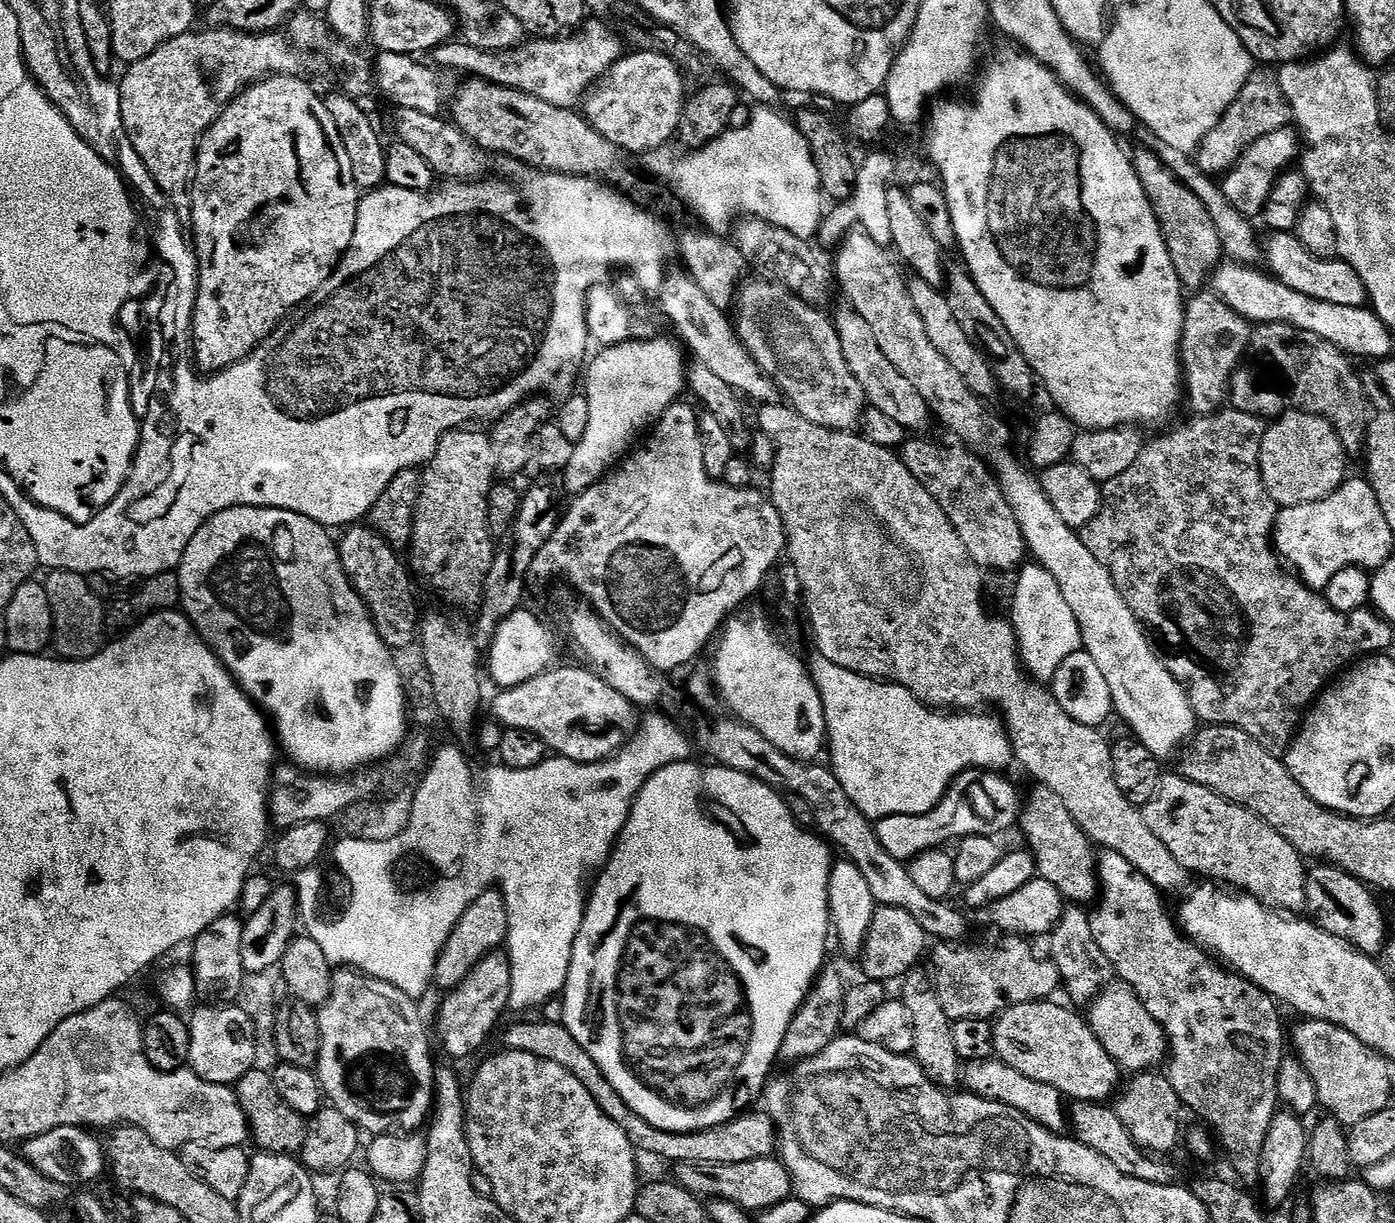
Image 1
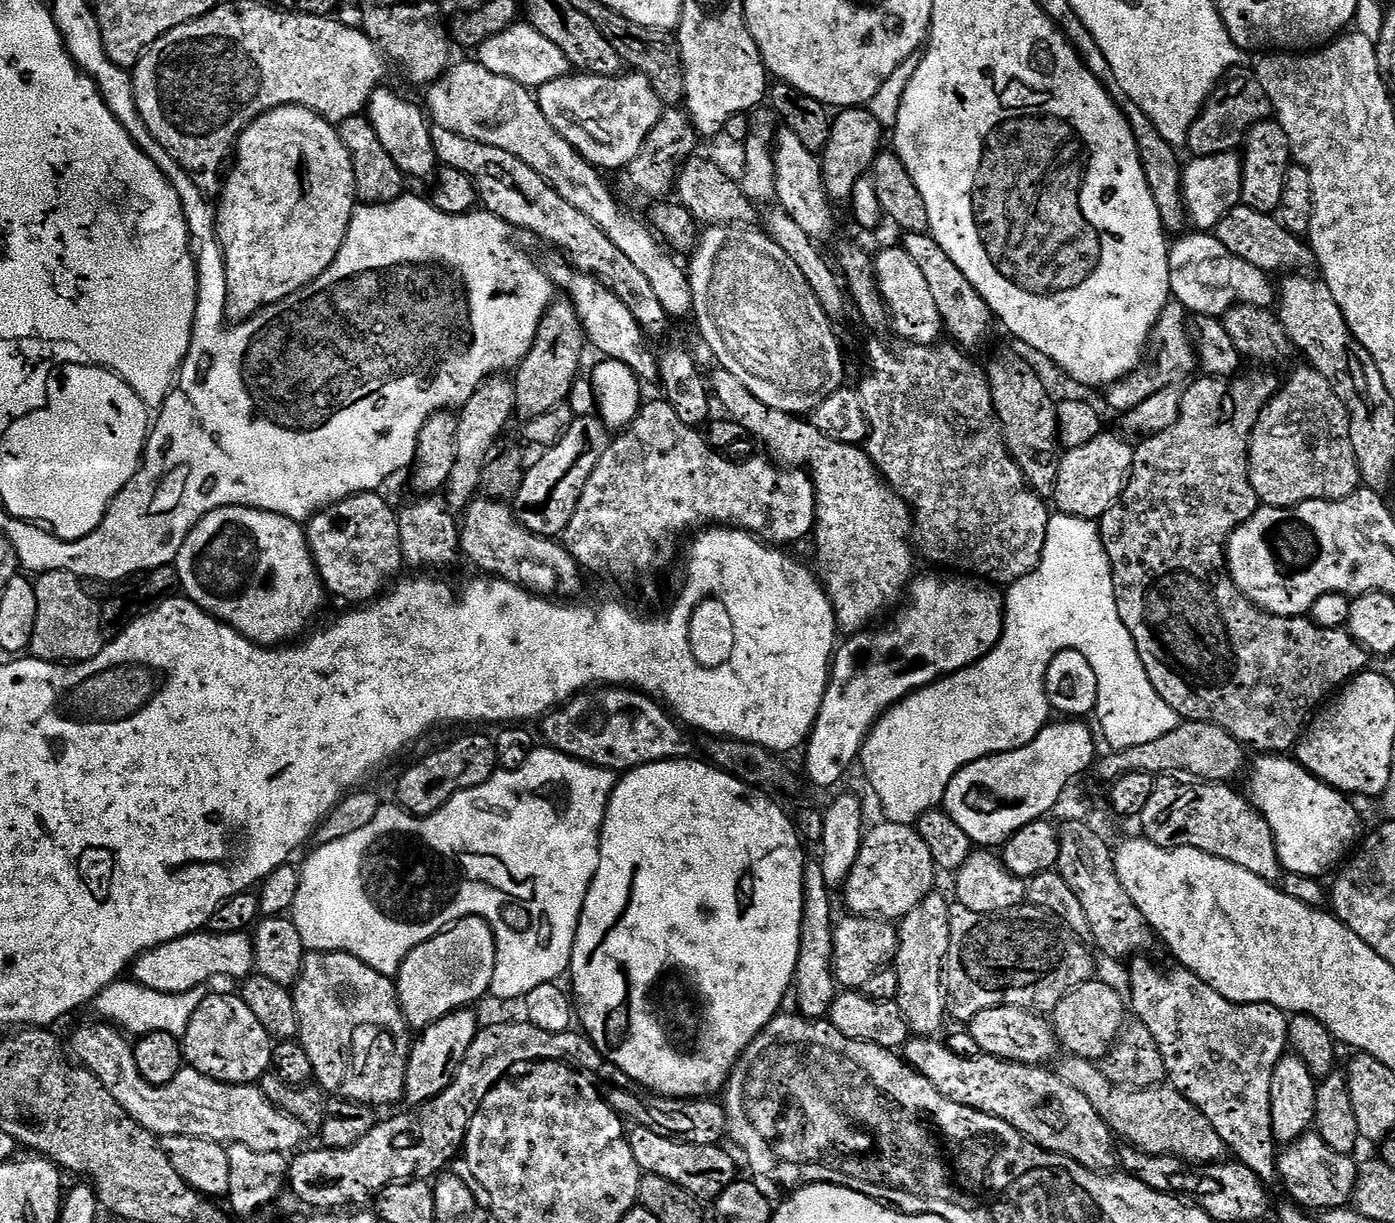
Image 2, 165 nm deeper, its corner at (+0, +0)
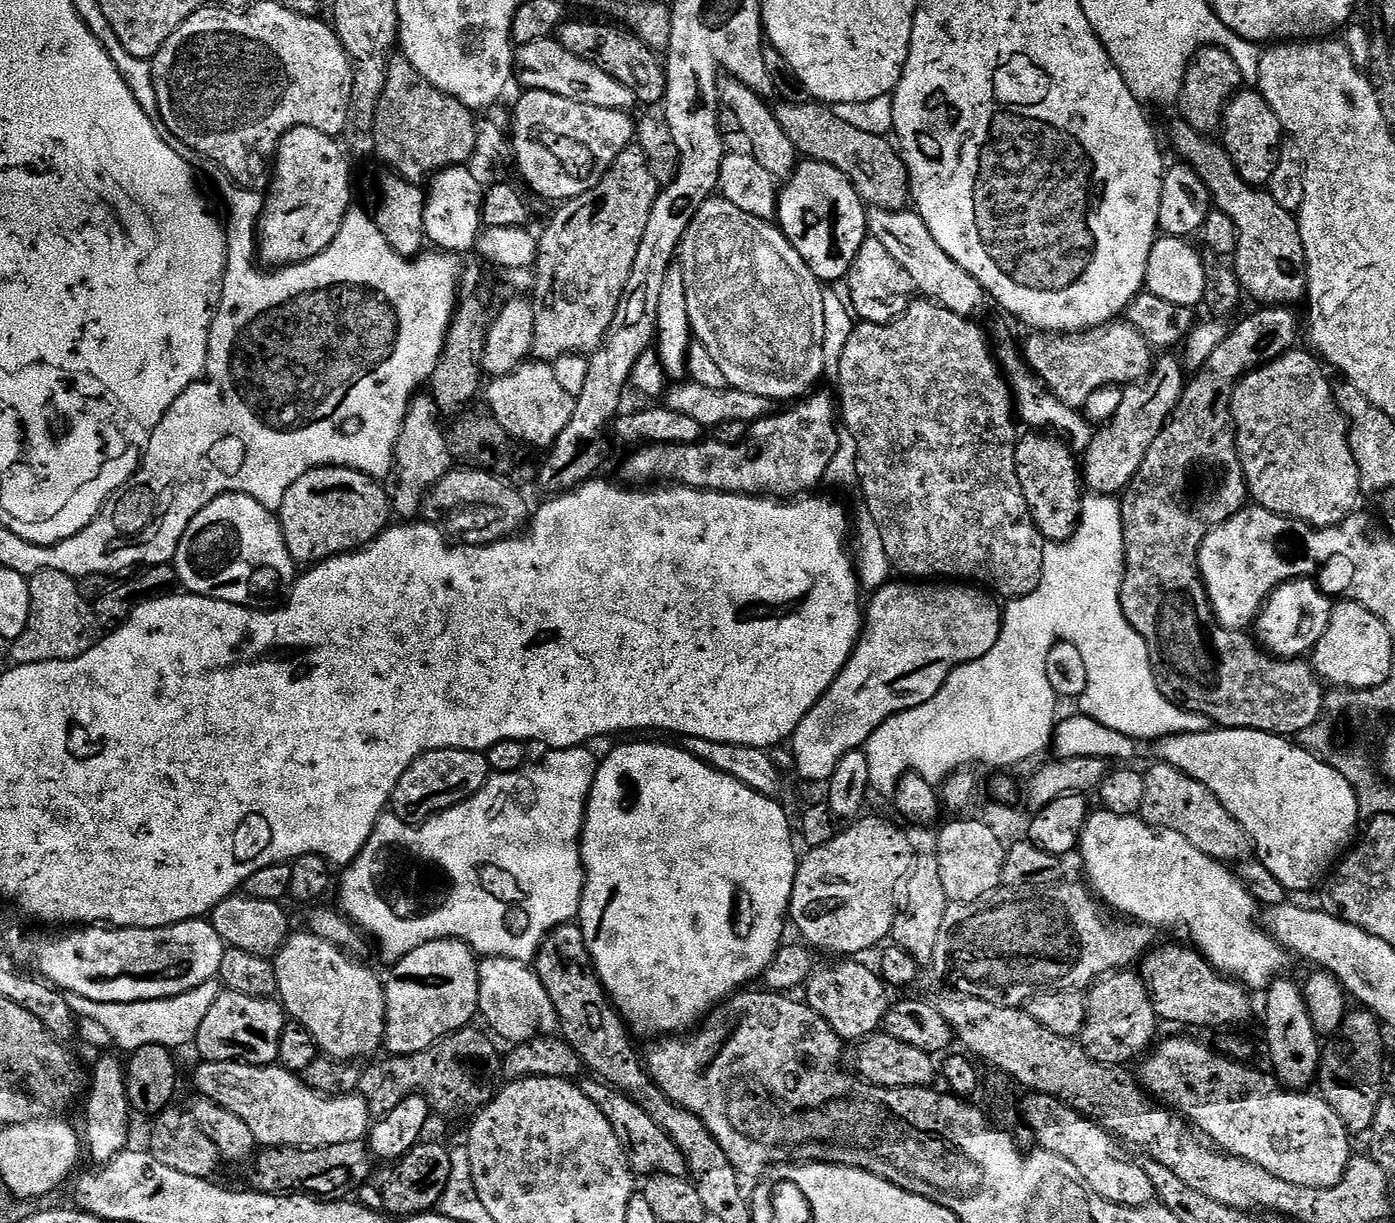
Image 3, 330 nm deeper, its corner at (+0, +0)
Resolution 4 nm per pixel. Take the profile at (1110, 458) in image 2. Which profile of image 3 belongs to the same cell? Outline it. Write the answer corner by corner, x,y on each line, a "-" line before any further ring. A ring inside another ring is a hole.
1172,354
1161,356
1164,357
1161,360
1159,357
1153,363
1144,379
1124,388
1118,414
1114,414
1114,418
1103,425
1093,435
1088,447
1083,449
1082,484
1089,493
1097,496
1116,496
1123,493
1142,466
1146,450
1150,450
1154,438
1158,438
1158,434
1172,417
1172,411
1178,406
1180,395
1184,393
1186,369

